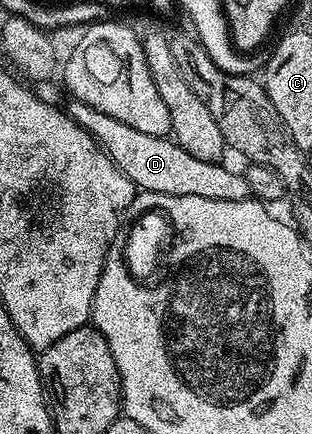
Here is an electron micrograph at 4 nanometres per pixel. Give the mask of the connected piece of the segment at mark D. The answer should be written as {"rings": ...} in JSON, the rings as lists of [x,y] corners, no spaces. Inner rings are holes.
{"rings":[[[74,101],[71,104],[68,114],[72,121],[76,121],[76,125],[84,128],[102,146],[120,173],[131,179],[139,192],[208,197],[216,201],[244,201],[251,198],[248,181],[241,170],[233,171],[225,167],[222,161],[200,161],[200,157],[192,157],[192,153],[175,143],[173,138],[140,133],[140,129],[132,129],[132,125],[124,125],[124,121],[116,121],[116,117],[108,117],[108,113],[100,113],[100,109],[92,109],[92,105],[87,103]]]}

